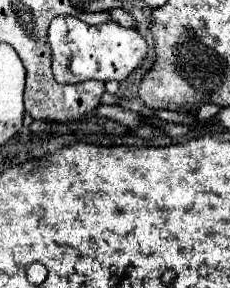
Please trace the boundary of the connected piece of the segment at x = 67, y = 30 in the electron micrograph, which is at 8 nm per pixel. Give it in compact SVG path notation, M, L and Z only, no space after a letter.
M55 17L49 25L47 43L51 47L53 75L59 83L81 83L89 79L123 81L135 67L141 65L147 53L147 43L135 29L121 27L113 21L87 25L77 17Z

